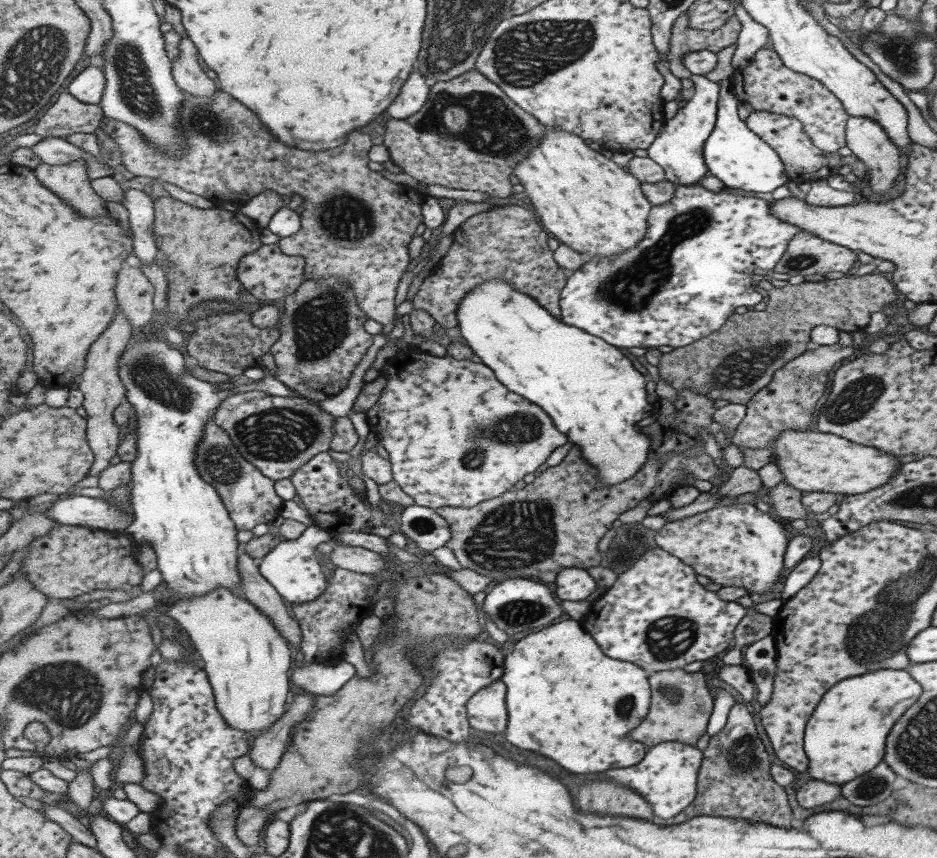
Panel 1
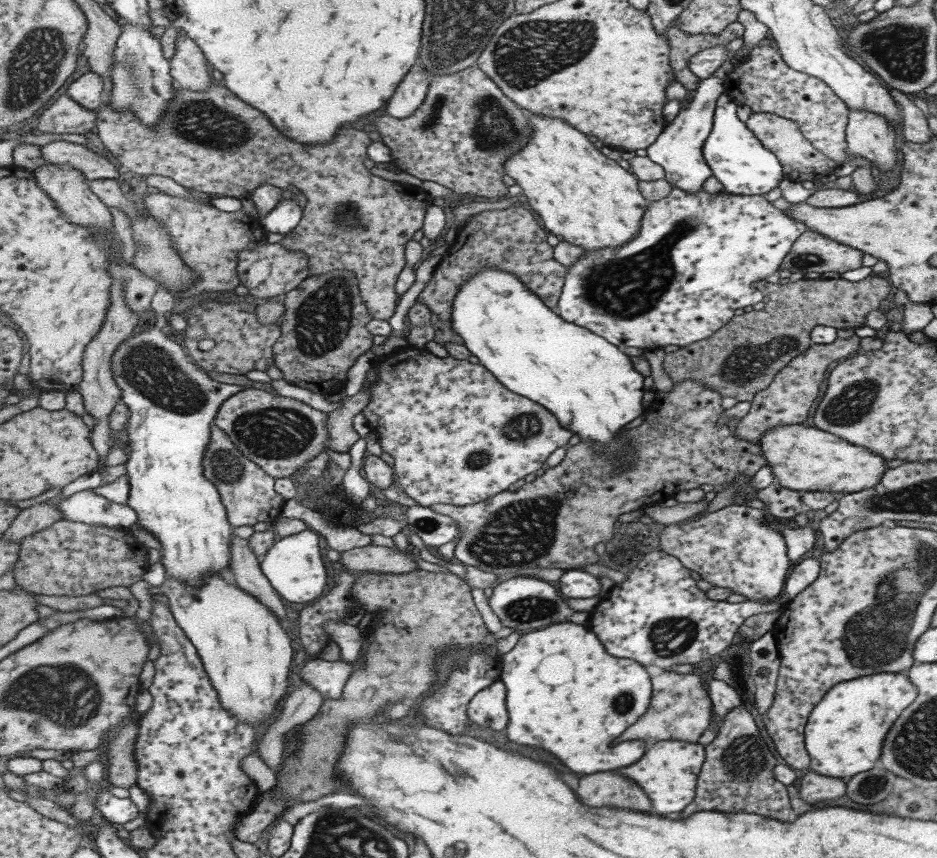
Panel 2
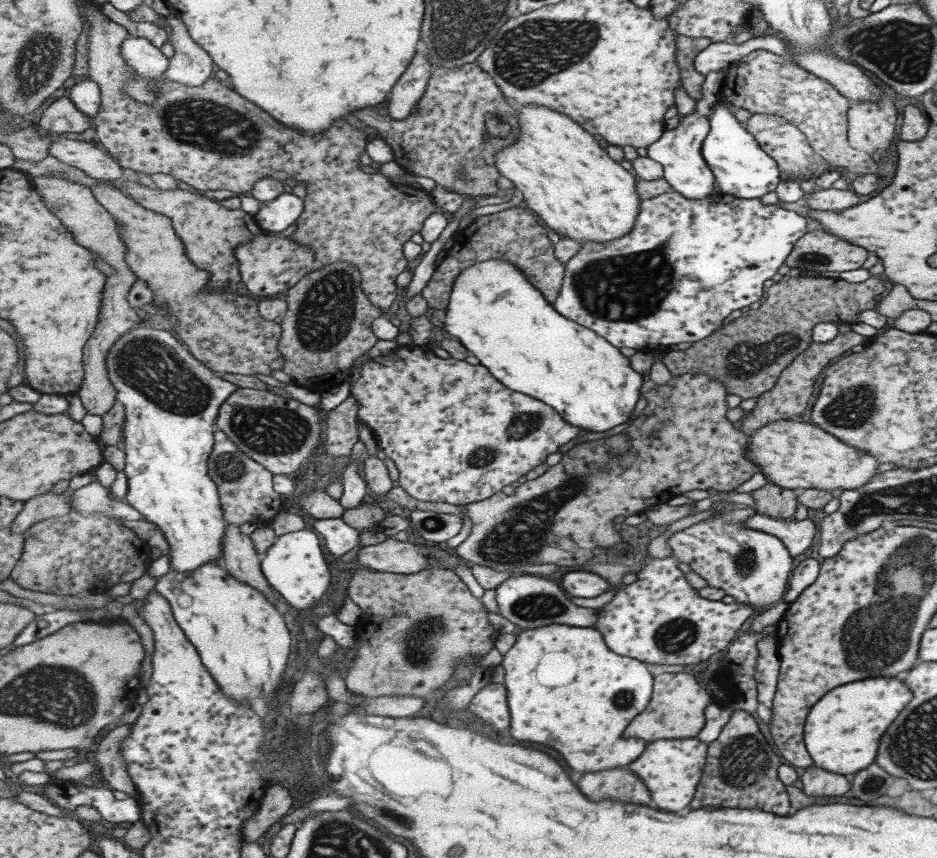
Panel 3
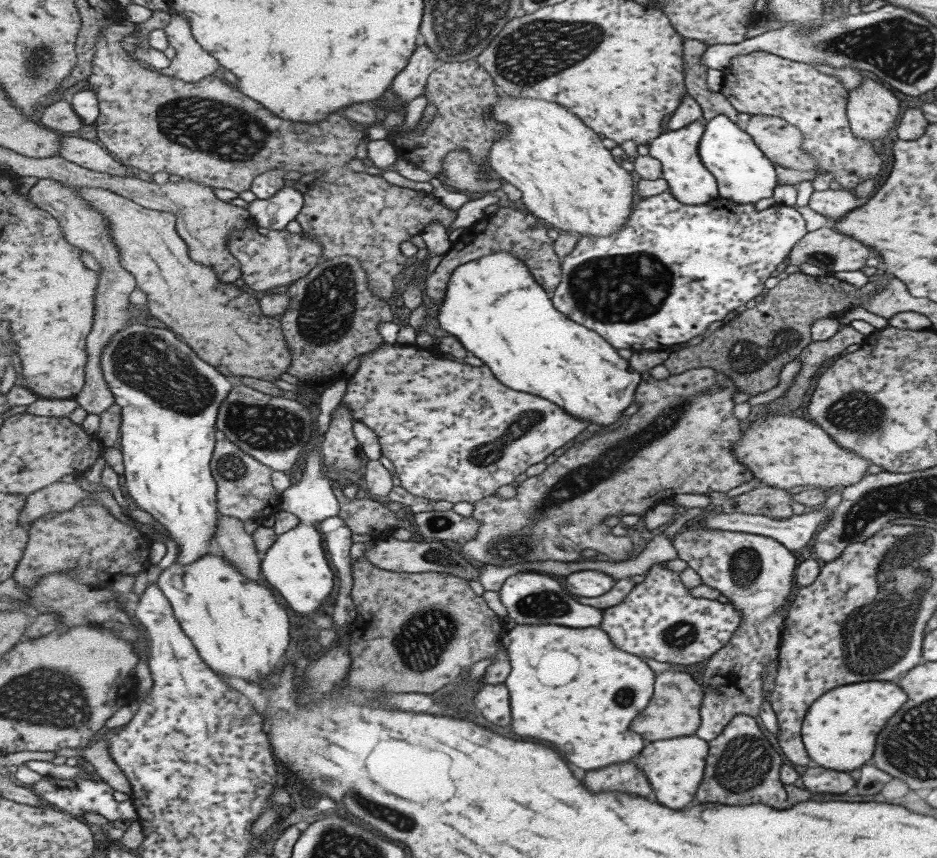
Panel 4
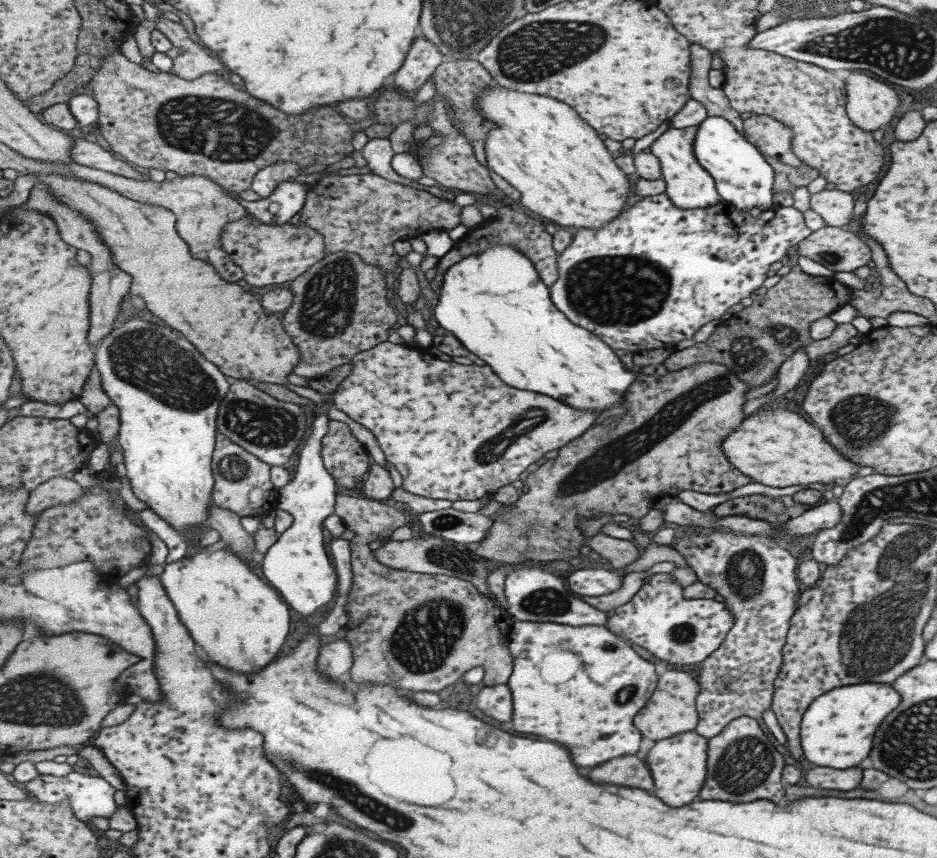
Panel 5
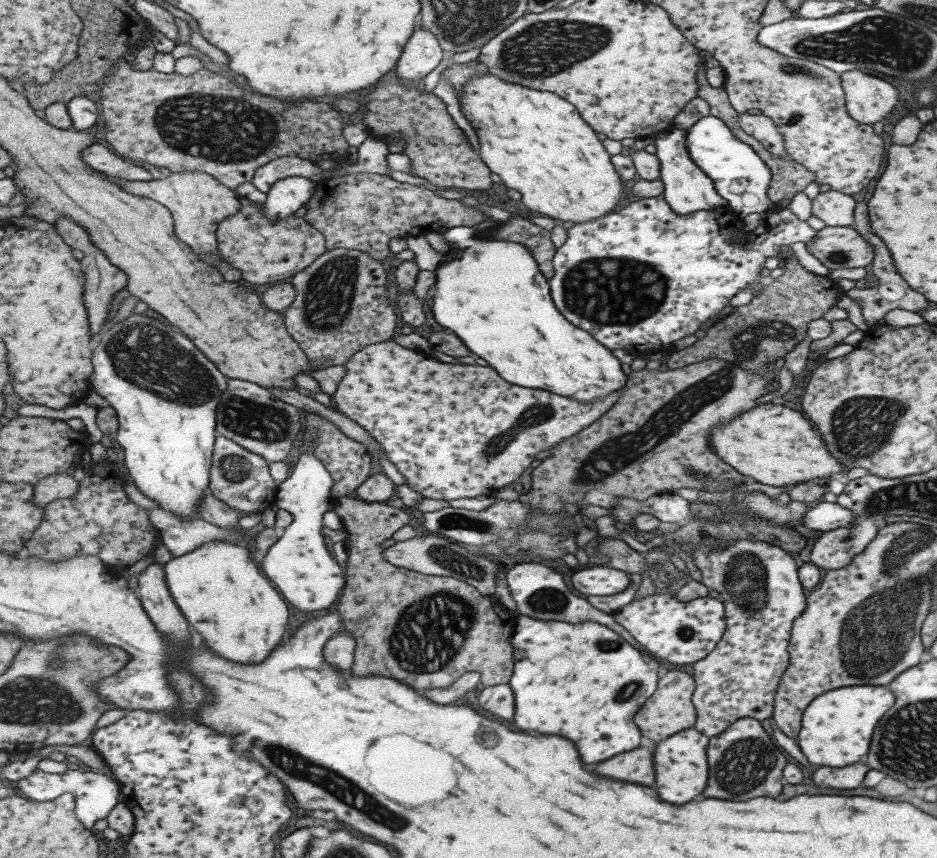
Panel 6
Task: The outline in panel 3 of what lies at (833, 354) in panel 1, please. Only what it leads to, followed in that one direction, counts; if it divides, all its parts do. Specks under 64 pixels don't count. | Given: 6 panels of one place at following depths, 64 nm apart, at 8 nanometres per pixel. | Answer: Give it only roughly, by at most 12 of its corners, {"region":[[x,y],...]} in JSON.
{"region":[[853,330],[811,342],[741,424],[751,436],[805,410],[813,380],[867,338]]}

